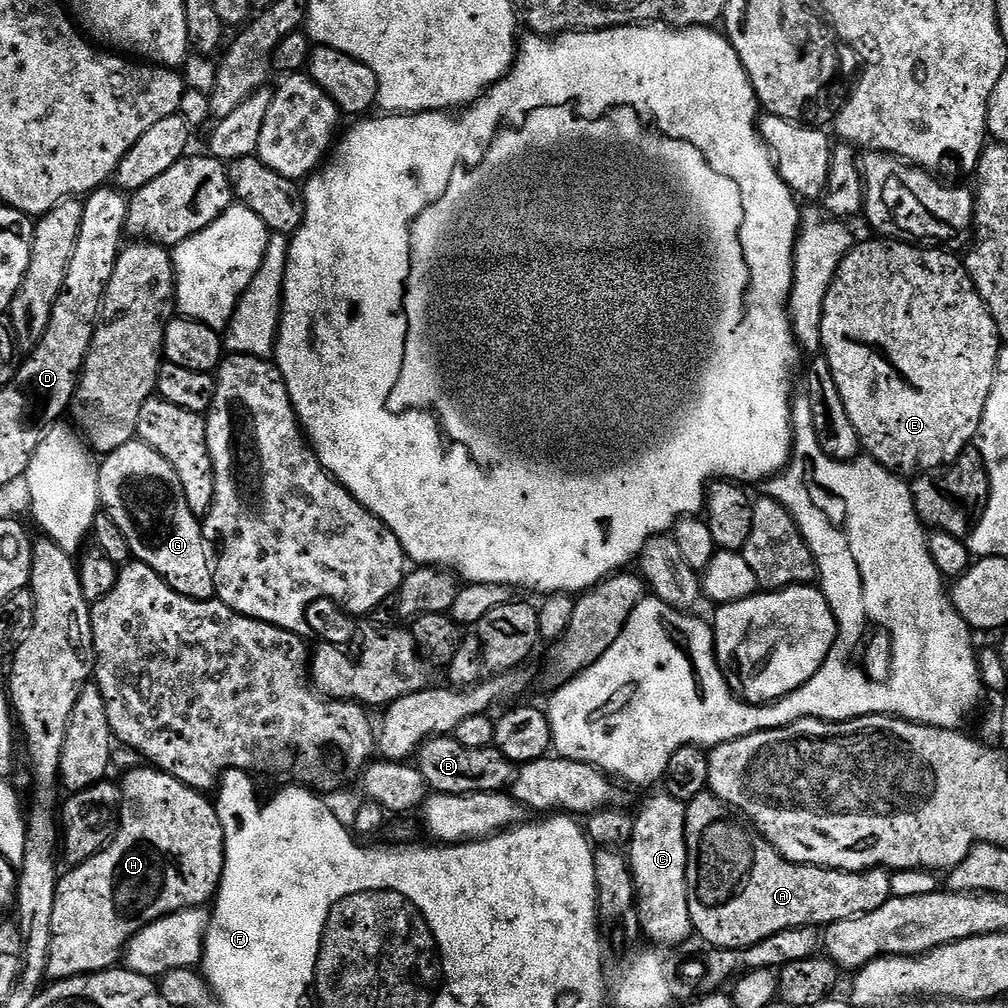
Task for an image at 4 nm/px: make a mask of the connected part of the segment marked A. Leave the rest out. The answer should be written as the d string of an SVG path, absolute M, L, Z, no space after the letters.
M705 791L698 798L687 801L686 826L684 837L686 838L686 854L688 865L686 866L686 882L688 883L688 901L690 902L690 918L695 935L701 936L706 943L712 944L713 949L722 948L749 948L773 934L782 934L782 930L794 930L795 928L807 928L809 926L827 926L837 924L843 920L849 920L862 914L870 914L870 910L878 910L878 906L886 906L888 900L893 899L892 872L887 868L867 868L864 872L837 872L834 868L813 868L807 864L795 864L790 862L767 840L756 831L755 827L747 819L741 818L727 804L719 798Z

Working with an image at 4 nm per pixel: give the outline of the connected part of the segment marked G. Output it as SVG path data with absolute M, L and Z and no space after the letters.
M139 438L131 440L130 442L126 442L126 446L118 446L118 450L114 450L113 452L107 453L99 461L99 470L100 470L100 481L98 482L98 490L100 491L100 505L99 507L102 509L103 515L108 516L113 522L114 526L118 526L118 530L122 530L122 538L126 538L126 542L128 543L128 551L131 553L135 559L140 560L145 564L146 566L150 566L151 568L156 571L156 573L167 582L170 587L172 587L174 590L178 590L178 594L182 594L183 596L189 596L190 598L194 598L195 600L211 600L216 595L216 587L214 586L214 578L212 577L212 573L214 571L213 565L210 563L210 556L208 560L208 552L206 549L204 549L204 536L206 537L205 529L202 527L201 521L195 516L195 514L192 513L190 510L190 506L186 502L186 498L184 497L184 487L182 486L182 482L178 478L178 474L174 470L174 466L170 466L170 462L166 462L166 458L162 458L162 454L158 454L158 450L154 450L150 447L146 441L141 440Z

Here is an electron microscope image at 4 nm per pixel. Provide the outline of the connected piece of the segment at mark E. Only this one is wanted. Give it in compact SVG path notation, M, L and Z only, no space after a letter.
M890 238L872 239L876 240L868 240L862 244L857 243L856 245L853 245L853 248L848 252L846 258L839 264L839 270L836 272L835 280L831 283L830 290L827 291L826 298L823 300L822 326L820 327L821 351L824 359L828 363L828 368L831 370L831 376L834 378L835 386L838 388L840 397L843 400L843 405L850 417L850 422L853 423L854 430L859 436L861 449L863 449L871 459L876 460L883 466L883 468L888 469L890 472L895 472L897 474L908 474L904 472L919 474L925 470L942 468L945 464L954 462L964 452L965 448L973 443L978 426L980 426L986 402L990 396L990 390L992 390L992 384L997 370L997 356L1002 347L1002 341L1000 332L997 329L997 323L994 322L994 318L990 314L989 308L982 302L981 296L976 293L976 288L968 274L967 265L961 259L959 261L954 255L948 253L951 251L942 248L931 248L928 246L915 246L907 241L894 241Z

